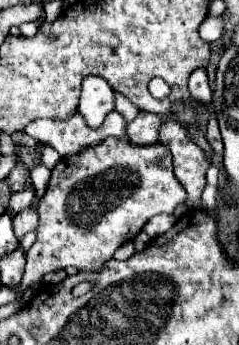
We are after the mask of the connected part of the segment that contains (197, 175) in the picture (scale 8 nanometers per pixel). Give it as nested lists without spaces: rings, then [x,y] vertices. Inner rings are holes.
[[[166,119],[162,123],[160,143],[164,143],[172,151],[174,173],[188,193],[186,205],[190,209],[198,209],[200,195],[206,187],[206,171],[212,165],[210,159],[204,155],[204,151],[196,143],[192,143],[186,129],[174,119]]]

